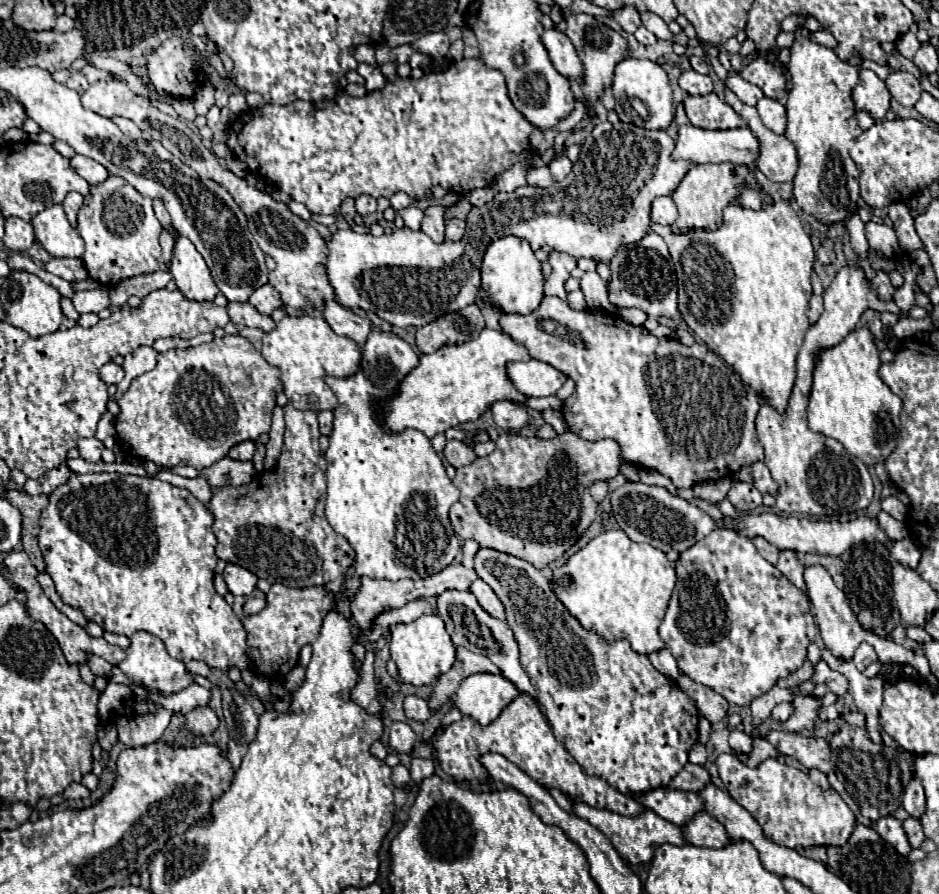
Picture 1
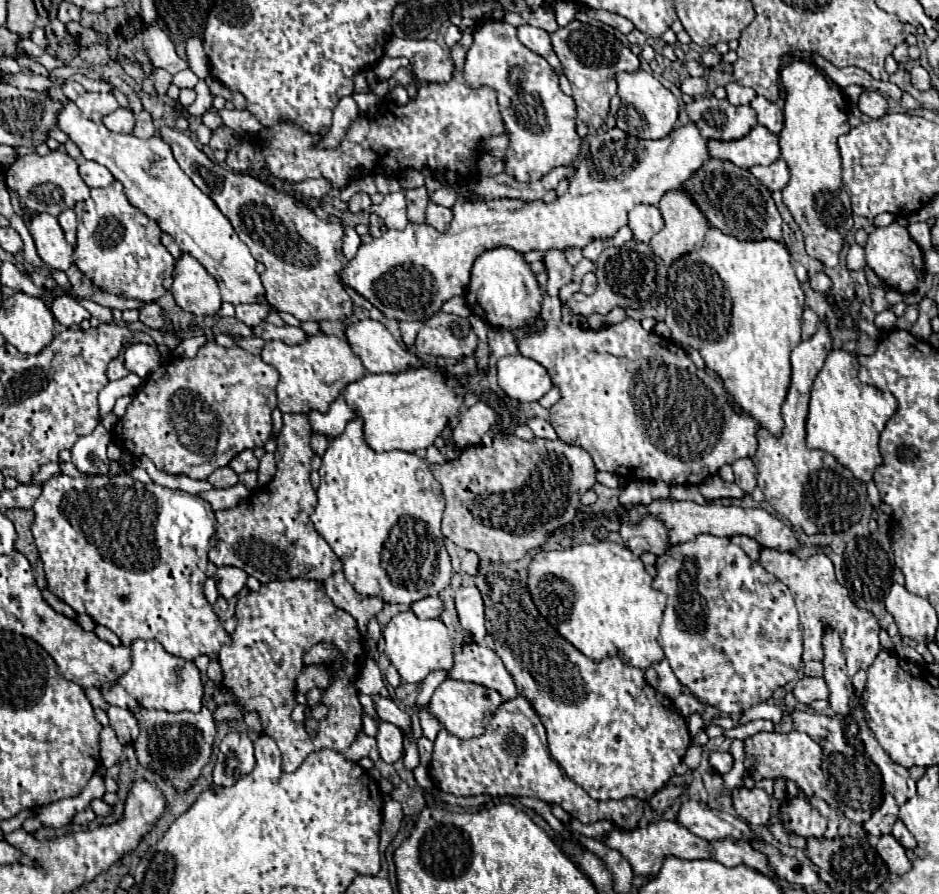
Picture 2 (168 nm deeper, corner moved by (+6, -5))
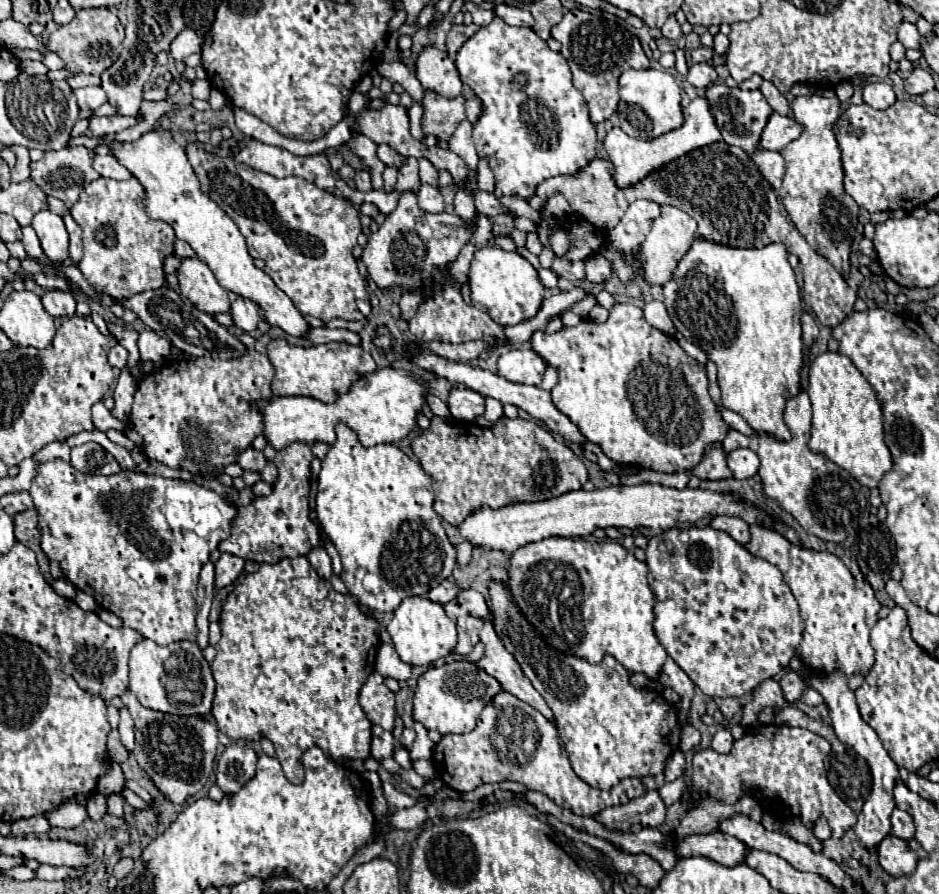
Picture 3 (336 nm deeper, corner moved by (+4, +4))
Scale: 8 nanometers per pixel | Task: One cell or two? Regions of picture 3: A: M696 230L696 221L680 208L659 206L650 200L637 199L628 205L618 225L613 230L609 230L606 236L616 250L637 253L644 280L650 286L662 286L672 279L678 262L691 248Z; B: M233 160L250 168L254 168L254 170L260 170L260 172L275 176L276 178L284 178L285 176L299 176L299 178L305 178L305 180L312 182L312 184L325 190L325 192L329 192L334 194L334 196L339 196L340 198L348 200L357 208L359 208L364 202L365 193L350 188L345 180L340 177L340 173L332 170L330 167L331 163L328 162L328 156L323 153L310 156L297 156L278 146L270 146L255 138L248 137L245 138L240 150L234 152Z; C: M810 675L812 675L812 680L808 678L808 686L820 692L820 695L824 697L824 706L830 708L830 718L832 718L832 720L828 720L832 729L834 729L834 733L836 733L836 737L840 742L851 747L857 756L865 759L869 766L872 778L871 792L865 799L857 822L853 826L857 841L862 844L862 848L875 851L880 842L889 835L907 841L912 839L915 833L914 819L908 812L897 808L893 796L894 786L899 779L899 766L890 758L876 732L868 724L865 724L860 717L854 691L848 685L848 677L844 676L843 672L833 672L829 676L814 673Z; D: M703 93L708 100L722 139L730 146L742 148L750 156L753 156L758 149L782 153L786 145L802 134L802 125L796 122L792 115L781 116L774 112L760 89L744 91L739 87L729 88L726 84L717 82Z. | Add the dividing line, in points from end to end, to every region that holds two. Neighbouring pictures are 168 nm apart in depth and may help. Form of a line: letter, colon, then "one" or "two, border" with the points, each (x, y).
A: two, border (661, 206), (659, 214), (651, 223), (637, 252)
B: one
C: two, border (896, 806), (891, 811), (889, 818), (891, 834)
D: two, border (773, 111), (764, 125), (758, 144), (759, 148)

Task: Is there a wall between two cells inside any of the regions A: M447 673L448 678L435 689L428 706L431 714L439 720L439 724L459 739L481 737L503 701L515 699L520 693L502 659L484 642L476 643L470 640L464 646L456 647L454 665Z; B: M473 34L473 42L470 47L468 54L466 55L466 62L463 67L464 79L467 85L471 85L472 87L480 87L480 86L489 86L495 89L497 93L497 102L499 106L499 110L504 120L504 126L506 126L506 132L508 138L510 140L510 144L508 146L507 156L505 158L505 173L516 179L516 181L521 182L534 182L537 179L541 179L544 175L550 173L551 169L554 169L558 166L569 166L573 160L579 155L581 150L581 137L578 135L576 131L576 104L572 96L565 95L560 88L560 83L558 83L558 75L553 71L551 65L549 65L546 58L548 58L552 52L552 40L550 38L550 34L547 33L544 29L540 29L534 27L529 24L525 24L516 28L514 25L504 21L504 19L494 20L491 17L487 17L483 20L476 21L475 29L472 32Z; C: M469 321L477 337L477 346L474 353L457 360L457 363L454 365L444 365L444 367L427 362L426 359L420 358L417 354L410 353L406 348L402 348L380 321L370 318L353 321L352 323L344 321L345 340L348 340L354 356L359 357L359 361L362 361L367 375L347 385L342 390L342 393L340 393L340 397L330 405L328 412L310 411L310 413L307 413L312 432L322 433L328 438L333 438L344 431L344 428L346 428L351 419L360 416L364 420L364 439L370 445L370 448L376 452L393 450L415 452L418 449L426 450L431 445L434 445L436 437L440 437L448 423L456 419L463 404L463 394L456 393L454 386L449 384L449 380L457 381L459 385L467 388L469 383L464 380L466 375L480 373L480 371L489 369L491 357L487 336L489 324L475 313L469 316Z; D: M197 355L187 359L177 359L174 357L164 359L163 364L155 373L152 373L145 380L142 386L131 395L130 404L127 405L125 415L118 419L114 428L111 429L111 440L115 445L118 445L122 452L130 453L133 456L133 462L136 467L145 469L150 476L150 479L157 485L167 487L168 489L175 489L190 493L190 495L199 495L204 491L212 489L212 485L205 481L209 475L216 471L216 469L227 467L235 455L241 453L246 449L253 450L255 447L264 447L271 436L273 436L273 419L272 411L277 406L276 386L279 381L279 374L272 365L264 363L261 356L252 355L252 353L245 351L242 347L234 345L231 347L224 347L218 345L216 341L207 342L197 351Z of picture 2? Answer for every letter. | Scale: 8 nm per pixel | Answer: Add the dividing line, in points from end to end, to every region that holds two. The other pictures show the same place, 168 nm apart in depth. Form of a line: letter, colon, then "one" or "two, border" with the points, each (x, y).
A: two, border (448, 678), (483, 684), (496, 691), (503, 700)
B: two, border (517, 28), (517, 38), (531, 50), (545, 58)
C: two, border (426, 361), (423, 366), (412, 367), (406, 371), (380, 372), (376, 374), (367, 372)
D: two, border (133, 458), (143, 455), (159, 470), (186, 474), (192, 478), (204, 480)

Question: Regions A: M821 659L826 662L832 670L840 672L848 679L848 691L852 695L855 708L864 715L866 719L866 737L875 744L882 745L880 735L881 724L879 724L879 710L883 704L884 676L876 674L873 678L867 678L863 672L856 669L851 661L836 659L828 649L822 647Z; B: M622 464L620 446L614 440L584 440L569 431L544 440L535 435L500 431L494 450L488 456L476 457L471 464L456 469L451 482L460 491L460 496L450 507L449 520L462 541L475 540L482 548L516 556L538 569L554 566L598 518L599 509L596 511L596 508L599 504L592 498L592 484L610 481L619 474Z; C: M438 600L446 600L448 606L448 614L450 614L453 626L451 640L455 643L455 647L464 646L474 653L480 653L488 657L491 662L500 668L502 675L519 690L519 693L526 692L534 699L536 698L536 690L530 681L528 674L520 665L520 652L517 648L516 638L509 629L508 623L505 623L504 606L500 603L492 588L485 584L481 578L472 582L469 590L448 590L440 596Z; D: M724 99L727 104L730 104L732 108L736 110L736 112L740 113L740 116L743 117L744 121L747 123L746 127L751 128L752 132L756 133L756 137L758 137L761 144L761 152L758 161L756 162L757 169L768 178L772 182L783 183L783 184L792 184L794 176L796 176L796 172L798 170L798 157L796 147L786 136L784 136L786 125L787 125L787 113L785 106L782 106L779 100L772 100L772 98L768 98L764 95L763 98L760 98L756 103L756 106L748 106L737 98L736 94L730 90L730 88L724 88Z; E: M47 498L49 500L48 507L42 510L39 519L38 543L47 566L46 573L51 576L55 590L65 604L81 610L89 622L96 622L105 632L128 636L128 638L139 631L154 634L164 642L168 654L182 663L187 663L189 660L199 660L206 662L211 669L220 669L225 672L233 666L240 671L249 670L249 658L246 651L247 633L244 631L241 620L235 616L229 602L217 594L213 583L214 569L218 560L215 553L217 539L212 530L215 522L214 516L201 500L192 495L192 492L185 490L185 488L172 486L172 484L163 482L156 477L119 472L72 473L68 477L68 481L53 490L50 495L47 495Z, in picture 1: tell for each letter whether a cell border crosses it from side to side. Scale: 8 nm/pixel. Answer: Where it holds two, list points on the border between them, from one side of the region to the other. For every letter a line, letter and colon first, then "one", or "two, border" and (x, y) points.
A: one
B: one
C: two, border (469, 589), (477, 603), (485, 611), (504, 621)
D: two, border (755, 107), (759, 120), (775, 133), (783, 135)
E: one

